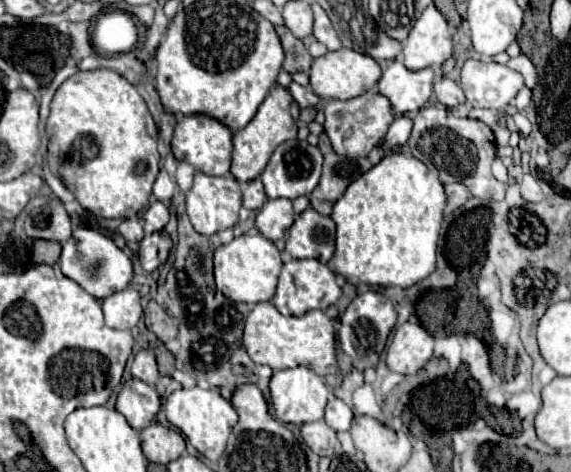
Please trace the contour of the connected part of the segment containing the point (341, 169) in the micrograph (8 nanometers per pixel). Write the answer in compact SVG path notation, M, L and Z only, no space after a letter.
M325 133L319 135L319 151L323 153L323 173L319 185L309 195L311 207L321 215L331 215L333 203L345 193L349 183L357 177L357 163L347 157L339 157Z

